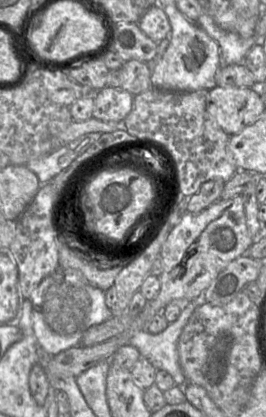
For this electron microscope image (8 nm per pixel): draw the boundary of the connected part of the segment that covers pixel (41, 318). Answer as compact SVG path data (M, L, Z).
M58 267L32 292L33 330L41 349L51 356L80 345L84 332L112 317L105 304L105 291L92 286L78 271Z

